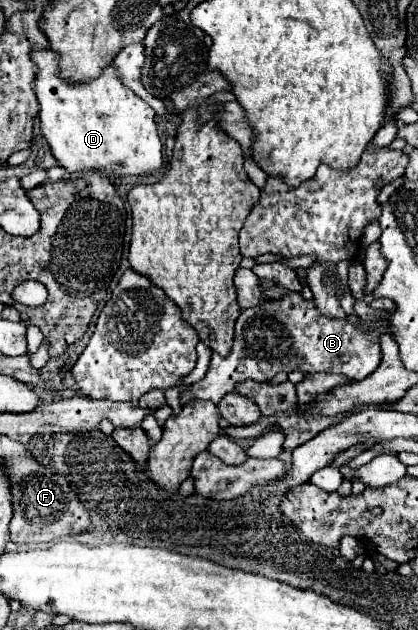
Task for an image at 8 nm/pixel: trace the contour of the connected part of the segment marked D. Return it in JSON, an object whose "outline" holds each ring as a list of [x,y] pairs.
{"outline":[[[50,49],[46,51],[34,51],[32,53],[32,61],[38,65],[38,77],[36,77],[36,97],[38,97],[38,103],[40,103],[40,131],[44,135],[44,139],[48,141],[50,145],[50,151],[54,155],[54,159],[58,161],[60,167],[64,167],[66,171],[70,173],[78,173],[78,171],[104,171],[106,175],[114,173],[114,175],[152,175],[156,173],[160,167],[162,167],[162,143],[160,143],[160,137],[158,137],[158,131],[156,131],[156,123],[154,123],[154,109],[144,103],[140,97],[136,97],[128,87],[124,87],[116,75],[116,69],[110,65],[104,69],[104,73],[94,79],[94,81],[88,81],[88,83],[78,83],[78,85],[70,85],[66,81],[62,81],[58,77],[58,55]]]}

